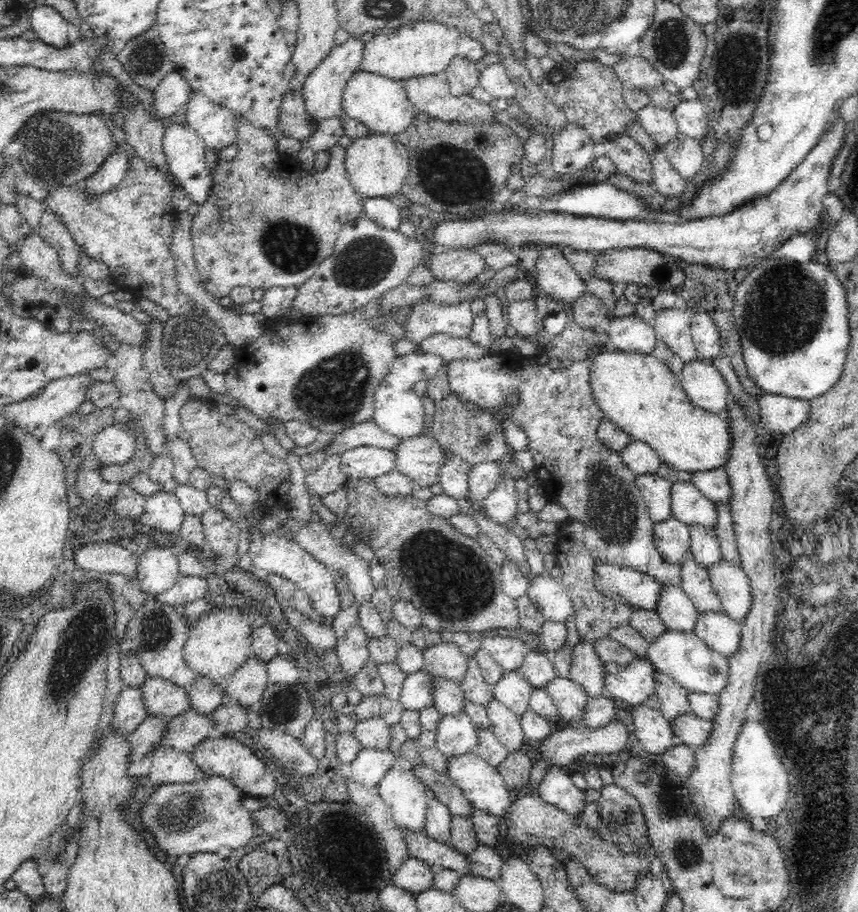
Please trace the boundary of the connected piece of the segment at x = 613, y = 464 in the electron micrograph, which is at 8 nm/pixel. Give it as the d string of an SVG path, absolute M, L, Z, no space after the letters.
M512 349L482 358L450 361L447 364L447 380L450 382L451 393L464 401L490 410L504 406L506 398L518 393L517 403L511 408L509 418L524 430L528 437L527 450L535 460L535 468L531 471L532 479L540 483L542 495L547 502L558 502L568 511L569 519L585 524L585 543L590 554L608 564L631 568L653 576L662 585L681 586L680 565L666 563L655 547L655 522L650 518L648 507L636 486L636 473L626 465L618 451L606 447L598 440L597 428L604 416L594 400L594 393L590 387L590 365L591 362L584 359L574 361L566 368L552 369L548 365L537 364L535 359Z

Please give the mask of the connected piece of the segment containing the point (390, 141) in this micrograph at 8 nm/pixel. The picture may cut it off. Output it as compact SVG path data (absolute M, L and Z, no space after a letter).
M368 133L365 137L353 139L345 149L345 171L359 195L366 199L392 198L401 191L410 170L409 150L406 145L394 139L394 135Z

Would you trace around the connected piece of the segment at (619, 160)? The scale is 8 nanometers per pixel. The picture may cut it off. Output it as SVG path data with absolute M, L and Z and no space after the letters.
M618 133L595 147L596 156L606 155L618 170L631 176L636 183L652 183L650 155L630 135Z

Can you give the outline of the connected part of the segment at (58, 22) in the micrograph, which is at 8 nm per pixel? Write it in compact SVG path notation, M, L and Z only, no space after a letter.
M34 3L30 14L32 30L36 33L37 40L54 48L66 48L71 42L68 38L68 21L58 10L50 5Z

